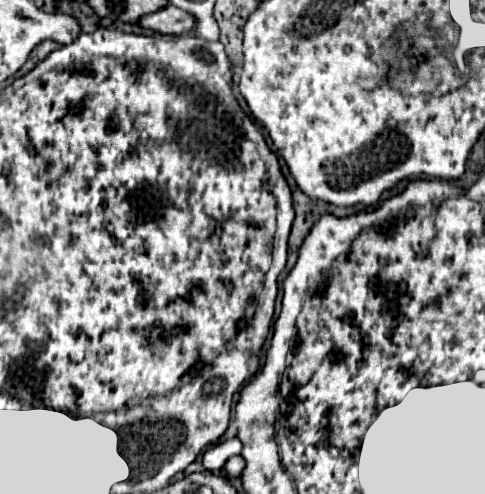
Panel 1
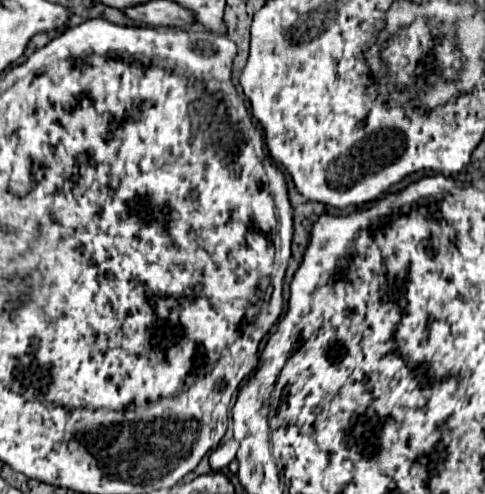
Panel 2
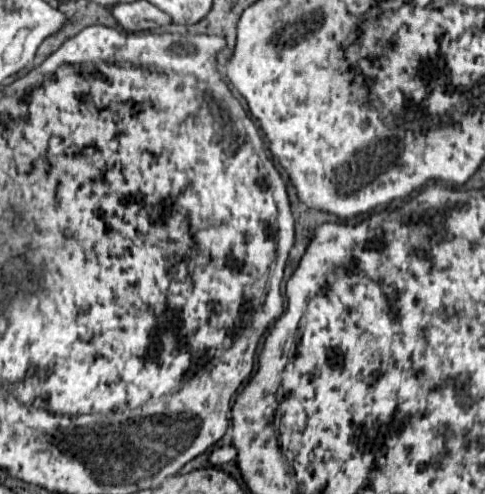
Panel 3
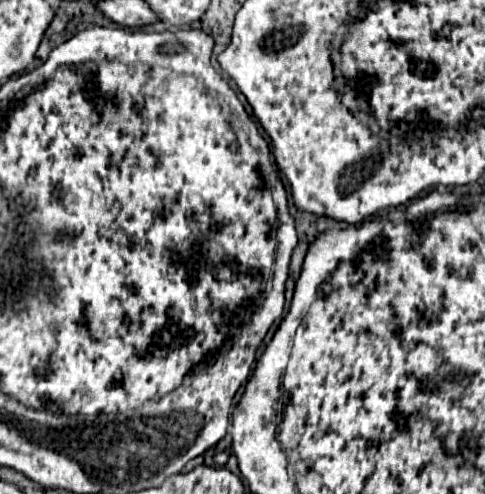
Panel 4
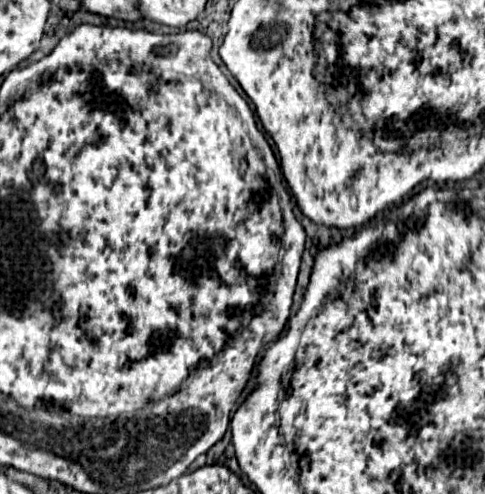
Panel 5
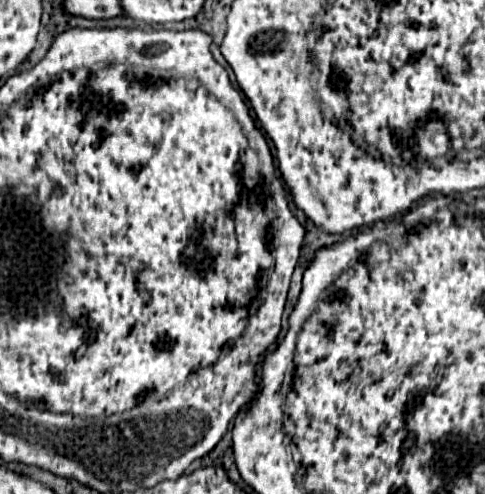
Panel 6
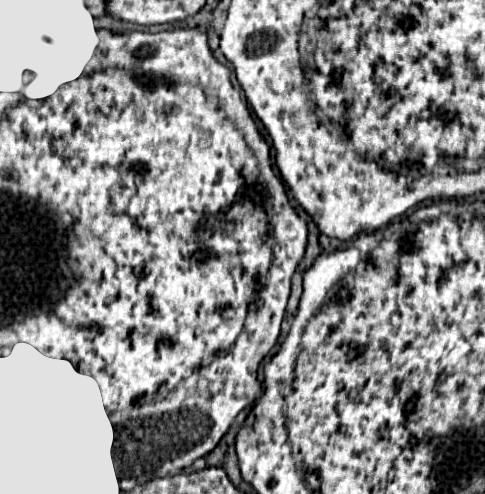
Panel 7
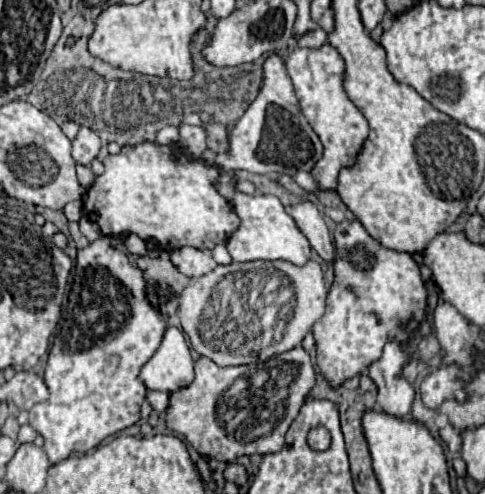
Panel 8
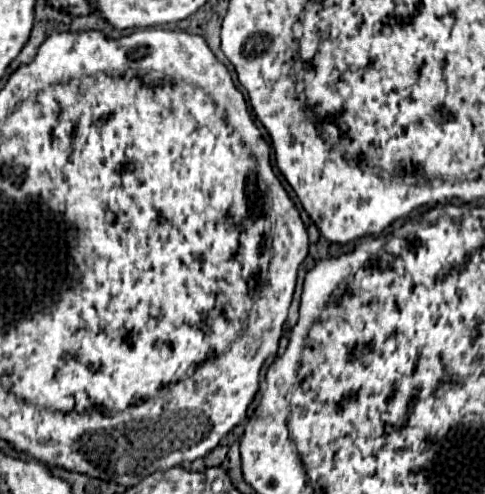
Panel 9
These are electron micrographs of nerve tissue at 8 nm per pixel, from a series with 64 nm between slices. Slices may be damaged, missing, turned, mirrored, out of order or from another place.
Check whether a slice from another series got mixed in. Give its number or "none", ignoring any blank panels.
8

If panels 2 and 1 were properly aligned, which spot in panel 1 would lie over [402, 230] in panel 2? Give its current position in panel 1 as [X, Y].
[401, 238]

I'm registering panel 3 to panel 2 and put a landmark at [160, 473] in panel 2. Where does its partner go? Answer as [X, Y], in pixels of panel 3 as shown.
[150, 471]

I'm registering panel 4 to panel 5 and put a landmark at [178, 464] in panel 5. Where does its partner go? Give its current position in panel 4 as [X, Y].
[174, 464]

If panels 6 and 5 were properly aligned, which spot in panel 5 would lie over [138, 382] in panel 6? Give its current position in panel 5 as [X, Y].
[137, 384]

